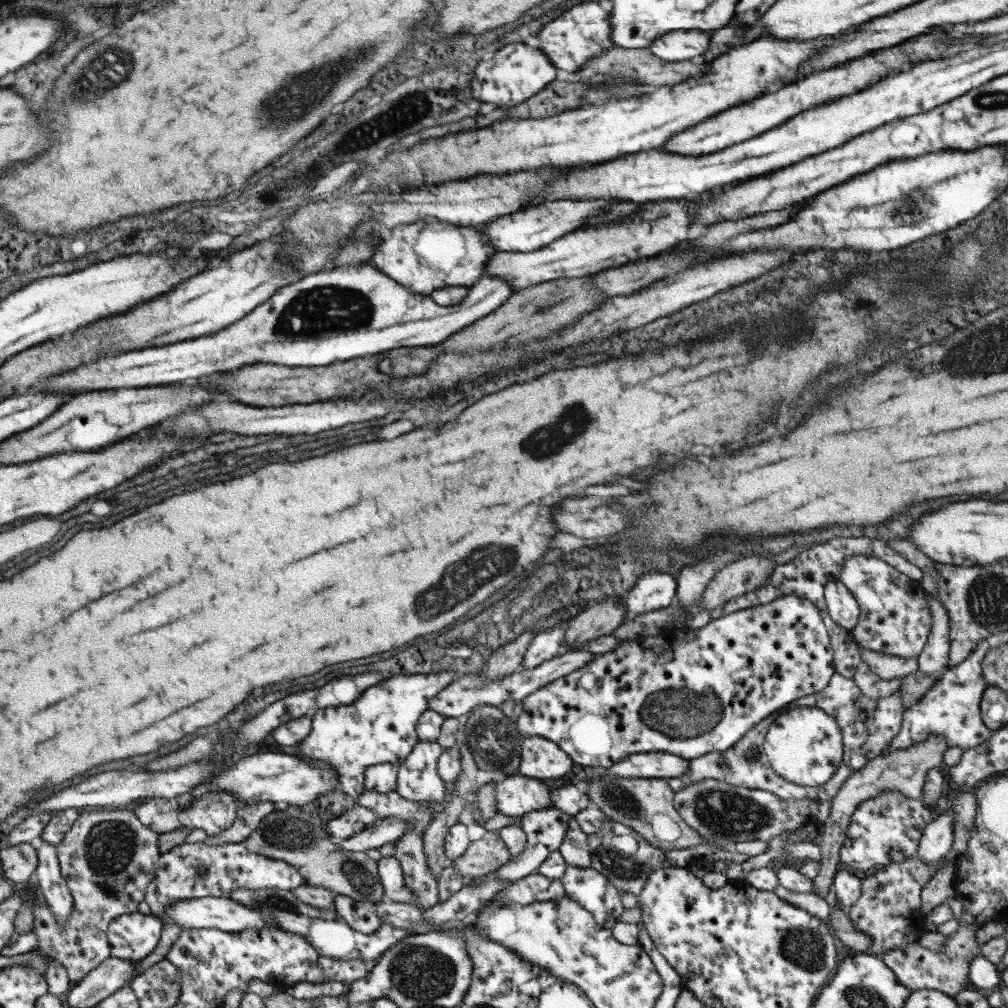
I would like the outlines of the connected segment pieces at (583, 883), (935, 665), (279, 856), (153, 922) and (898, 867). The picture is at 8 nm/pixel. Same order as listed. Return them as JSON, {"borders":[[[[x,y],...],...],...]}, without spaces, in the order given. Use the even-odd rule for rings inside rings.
{"borders":[[[[567,865],[560,878],[567,898],[582,906],[601,927],[610,929],[616,922],[623,907],[620,893],[596,870]]],[[[926,594],[930,610],[931,629],[921,652],[916,656],[918,671],[923,676],[931,676],[942,672],[948,664],[949,618],[941,605]]],[[[291,804],[275,807],[259,821],[257,828],[242,840],[246,849],[273,860],[283,861],[295,868],[304,878],[305,884],[290,891],[299,902],[313,908],[332,908],[334,897],[331,892],[363,901],[369,906],[382,900],[384,894],[377,874],[377,862],[369,859],[364,852],[341,850],[338,844],[330,840],[324,827],[325,822],[317,816],[316,808],[305,813],[299,807]]],[[[131,913],[109,924],[107,944],[111,957],[139,961],[147,956],[159,940],[162,922],[154,915]]],[[[915,854],[908,856],[905,860],[898,863],[883,866],[878,871],[870,872],[866,875],[861,875],[860,879],[860,895],[857,900],[853,902],[852,906],[846,912],[850,923],[867,936],[870,936],[871,944],[869,952],[876,957],[895,949],[902,949],[905,945],[909,945],[913,938],[907,938],[910,931],[917,930],[915,919],[919,915],[920,910],[920,892],[923,885],[933,876],[933,873],[940,870],[946,864],[946,858],[941,857],[936,863],[928,865],[925,861],[920,861]]]]}

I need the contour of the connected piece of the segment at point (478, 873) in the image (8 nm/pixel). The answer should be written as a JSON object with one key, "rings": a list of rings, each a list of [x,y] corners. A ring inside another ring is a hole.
{"rings":[[[488,831],[481,838],[471,841],[465,852],[451,866],[462,877],[481,877],[499,868],[511,858],[497,832]]]}

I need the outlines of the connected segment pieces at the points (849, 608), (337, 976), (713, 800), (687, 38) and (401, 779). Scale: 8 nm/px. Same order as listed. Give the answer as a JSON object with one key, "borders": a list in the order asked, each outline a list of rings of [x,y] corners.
{"borders":[[[[837,580],[826,582],[823,594],[830,620],[840,628],[853,629],[857,625],[860,610],[844,584]]],[[[321,956],[317,959],[317,965],[321,969],[322,977],[327,981],[337,981],[341,983],[351,983],[363,976],[367,976],[370,963],[358,958],[351,960],[335,960]]],[[[709,778],[674,792],[672,805],[681,820],[703,840],[729,846],[747,840],[768,842],[780,832],[799,829],[805,822],[814,820],[818,801],[803,796],[781,800],[767,791],[734,787]]],[[[667,32],[651,41],[653,56],[669,62],[694,60],[709,46],[709,32]]],[[[436,741],[415,743],[409,754],[396,768],[395,792],[409,801],[442,802],[442,798],[445,796],[445,786],[443,785],[443,781],[437,776],[436,762],[443,750],[442,746],[439,746]]]]}

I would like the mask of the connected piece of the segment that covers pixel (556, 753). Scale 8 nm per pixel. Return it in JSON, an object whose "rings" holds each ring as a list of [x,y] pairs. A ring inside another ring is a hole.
{"rings":[[[542,736],[522,737],[518,775],[534,778],[559,778],[570,772],[572,760],[555,743]]]}

